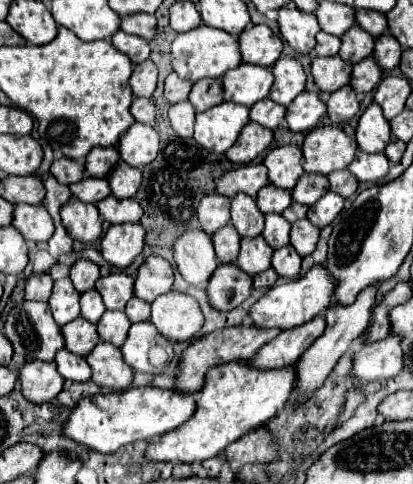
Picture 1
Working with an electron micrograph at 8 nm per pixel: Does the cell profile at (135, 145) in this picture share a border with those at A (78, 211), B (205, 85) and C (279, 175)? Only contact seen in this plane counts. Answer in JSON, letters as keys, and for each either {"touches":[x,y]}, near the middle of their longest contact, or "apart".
{"A":"apart","B":"apart","C":"apart"}

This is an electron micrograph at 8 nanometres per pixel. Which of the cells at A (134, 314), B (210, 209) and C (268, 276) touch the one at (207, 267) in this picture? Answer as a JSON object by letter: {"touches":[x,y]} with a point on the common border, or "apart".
{"A":"apart","B":{"touches":[206,232]},"C":"apart"}

